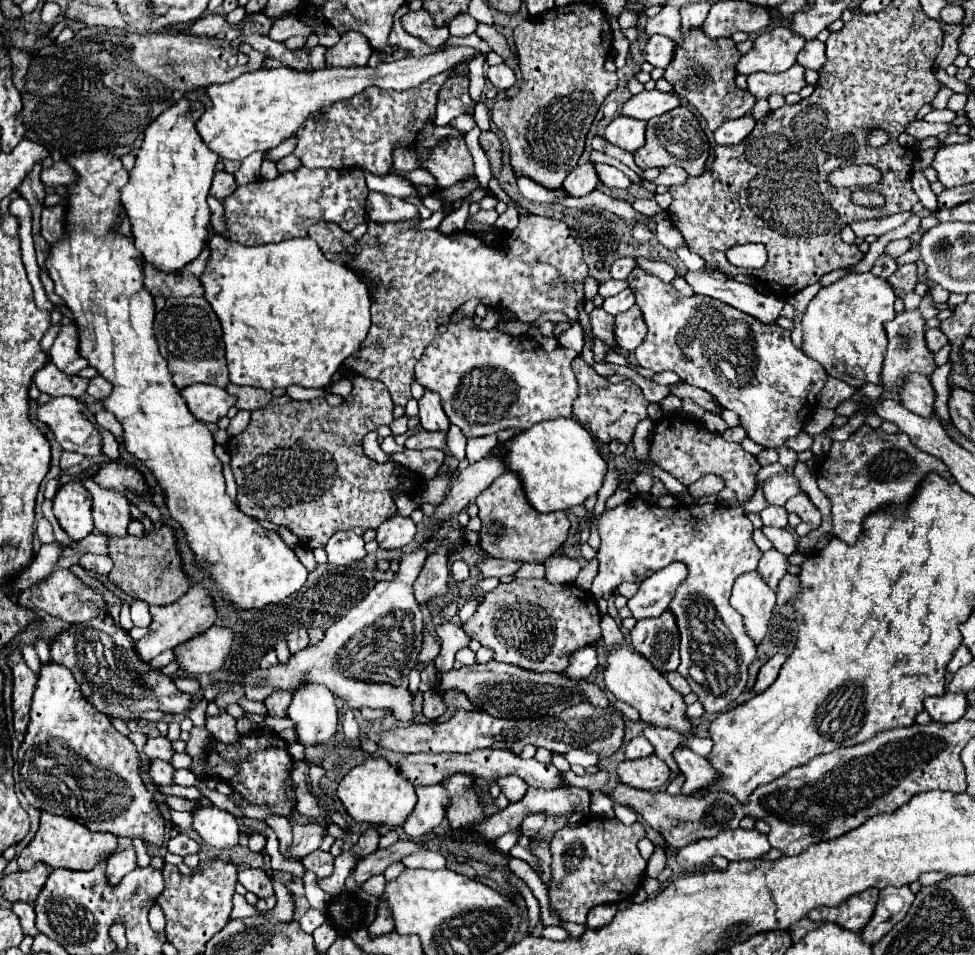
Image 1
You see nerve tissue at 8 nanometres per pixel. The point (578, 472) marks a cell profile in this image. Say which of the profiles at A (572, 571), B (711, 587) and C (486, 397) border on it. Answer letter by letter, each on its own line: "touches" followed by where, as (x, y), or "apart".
A: apart
B: touches (574, 505)
C: touches (544, 420)

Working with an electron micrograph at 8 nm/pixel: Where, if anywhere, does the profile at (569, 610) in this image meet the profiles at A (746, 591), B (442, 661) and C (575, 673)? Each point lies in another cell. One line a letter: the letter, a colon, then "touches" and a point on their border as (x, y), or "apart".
A: apart
B: touches (465, 631)
C: touches (572, 653)

